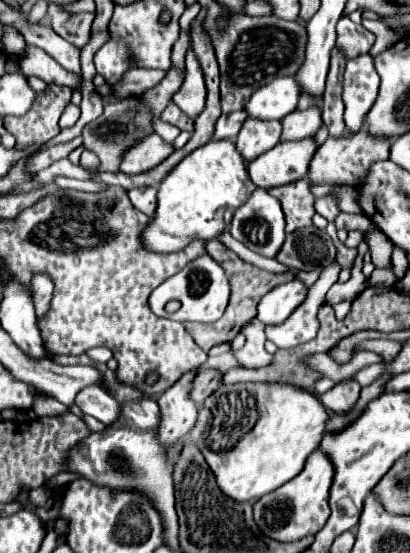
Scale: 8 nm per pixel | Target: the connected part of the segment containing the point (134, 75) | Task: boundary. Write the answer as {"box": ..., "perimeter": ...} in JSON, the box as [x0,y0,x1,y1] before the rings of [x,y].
{"box":[111,69,165,99],"perimeter":[[[131,69],[131,71],[127,71],[127,75],[123,75],[123,79],[119,79],[119,83],[113,83],[111,87],[115,87],[115,95],[119,95],[119,99],[121,99],[127,95],[145,93],[149,87],[157,85],[163,77],[165,77],[165,71]]]}

